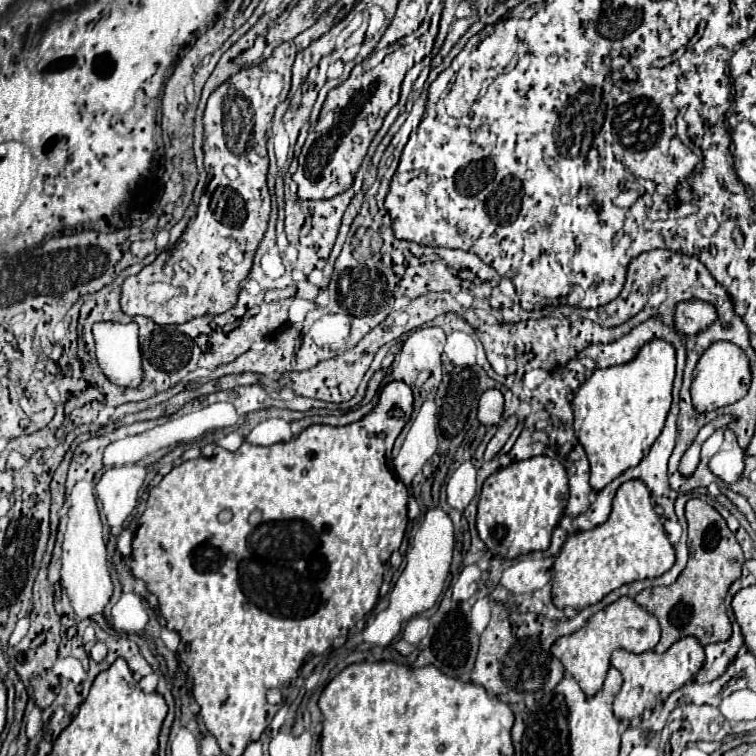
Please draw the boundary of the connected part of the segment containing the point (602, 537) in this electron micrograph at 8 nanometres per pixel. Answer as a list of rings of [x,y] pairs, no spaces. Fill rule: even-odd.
[[[643,481],[623,483],[613,499],[609,519],[591,529],[575,531],[563,543],[553,563],[553,603],[577,611],[599,603],[613,589],[639,581],[661,577],[675,563],[675,549],[667,539],[661,519],[651,503],[651,493]]]

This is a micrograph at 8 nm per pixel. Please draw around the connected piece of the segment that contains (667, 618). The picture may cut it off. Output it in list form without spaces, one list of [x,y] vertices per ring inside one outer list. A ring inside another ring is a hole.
[[[693,497],[685,505],[685,517],[689,525],[689,563],[673,585],[643,589],[635,601],[659,619],[661,641],[655,653],[667,651],[681,637],[693,635],[701,645],[727,641],[731,637],[731,623],[725,613],[725,595],[729,585],[741,577],[741,567],[745,563],[741,545],[729,531],[725,519],[705,501]]]

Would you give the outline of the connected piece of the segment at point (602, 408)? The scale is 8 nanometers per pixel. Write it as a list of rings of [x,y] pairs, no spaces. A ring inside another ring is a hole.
[[[657,339],[637,353],[631,363],[597,369],[575,393],[573,429],[591,463],[591,487],[601,491],[629,467],[637,467],[659,437],[671,407],[675,349]]]

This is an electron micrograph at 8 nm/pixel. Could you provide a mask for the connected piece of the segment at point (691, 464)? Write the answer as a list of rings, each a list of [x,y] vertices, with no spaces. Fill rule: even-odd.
[[[699,433],[699,437],[695,439],[695,443],[685,451],[685,455],[683,455],[683,459],[681,459],[681,473],[683,475],[691,475],[693,471],[695,471],[695,467],[697,467],[697,463],[699,463],[699,451],[701,451],[701,445],[703,445],[703,441],[701,441],[701,433]]]

